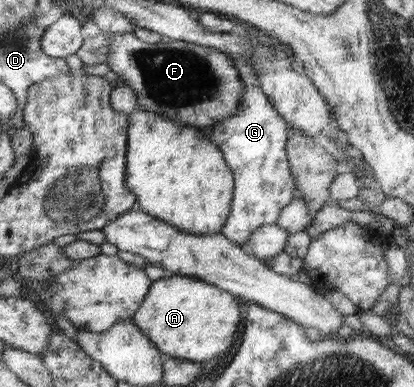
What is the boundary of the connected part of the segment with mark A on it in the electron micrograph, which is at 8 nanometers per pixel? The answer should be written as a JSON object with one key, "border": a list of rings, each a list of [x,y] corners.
{"border":[[[166,275],[153,282],[133,320],[164,355],[202,363],[218,358],[234,345],[234,335],[242,323],[238,297],[213,283],[190,276]]]}

